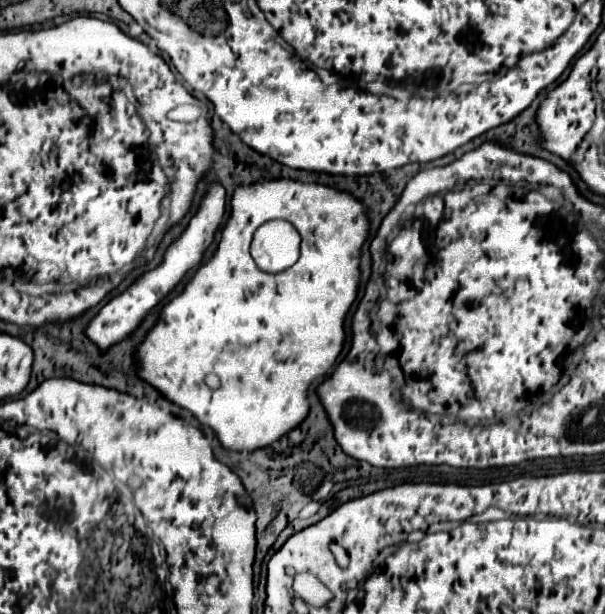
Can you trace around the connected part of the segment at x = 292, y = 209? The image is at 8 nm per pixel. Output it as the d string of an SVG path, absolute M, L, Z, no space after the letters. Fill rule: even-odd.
M289 178L257 180L249 186L237 186L231 196L231 214L221 228L215 254L199 266L181 294L161 308L157 324L137 346L137 376L169 402L193 412L201 424L211 426L223 448L253 452L271 446L281 436L301 426L309 414L307 392L311 384L333 368L343 350L345 318L357 298L361 248L367 234L367 208L349 192ZM273 218L291 222L303 238L299 262L279 274L259 270L249 254L253 232Z

